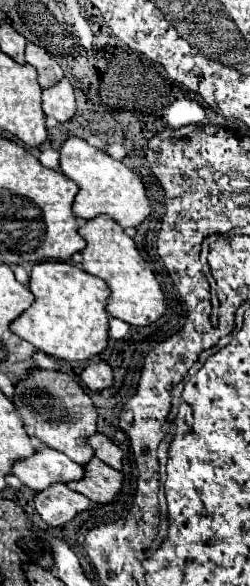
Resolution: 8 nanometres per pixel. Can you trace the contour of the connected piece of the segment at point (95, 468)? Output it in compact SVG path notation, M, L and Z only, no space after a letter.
M95 457L85 467L85 479L77 483L67 483L67 487L97 503L115 503L121 497L123 475L121 471L115 471Z

